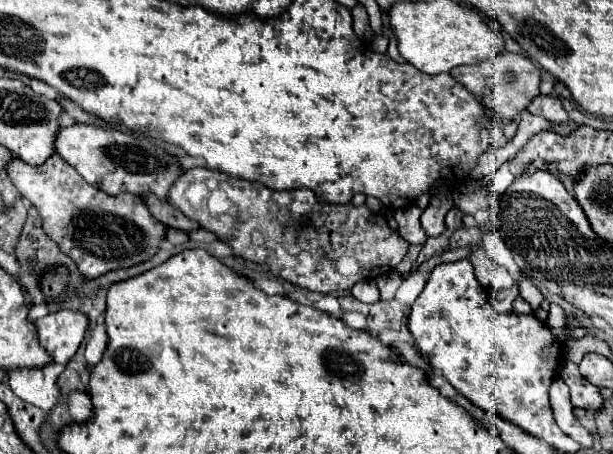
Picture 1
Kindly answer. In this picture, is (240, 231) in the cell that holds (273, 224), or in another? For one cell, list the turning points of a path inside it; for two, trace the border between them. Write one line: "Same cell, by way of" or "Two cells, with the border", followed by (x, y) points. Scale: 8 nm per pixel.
Same cell, by way of (256, 220)

